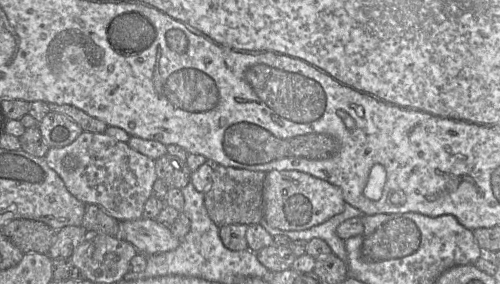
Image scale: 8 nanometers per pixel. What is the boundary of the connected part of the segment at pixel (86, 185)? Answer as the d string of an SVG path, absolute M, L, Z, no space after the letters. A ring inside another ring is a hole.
M83 131L67 146L50 147L44 159L75 198L101 207L118 221L143 218L144 204L158 178L154 160L105 133Z

